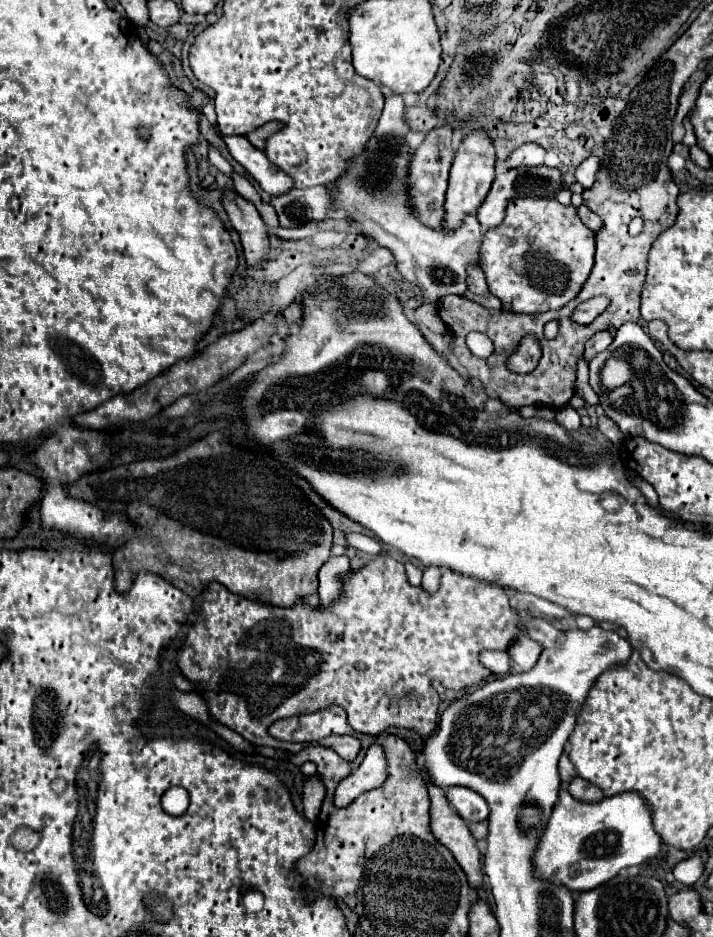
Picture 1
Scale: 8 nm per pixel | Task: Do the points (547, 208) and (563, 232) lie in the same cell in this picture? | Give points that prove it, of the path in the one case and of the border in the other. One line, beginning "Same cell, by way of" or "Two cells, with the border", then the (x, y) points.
Same cell, by way of (557, 220)

